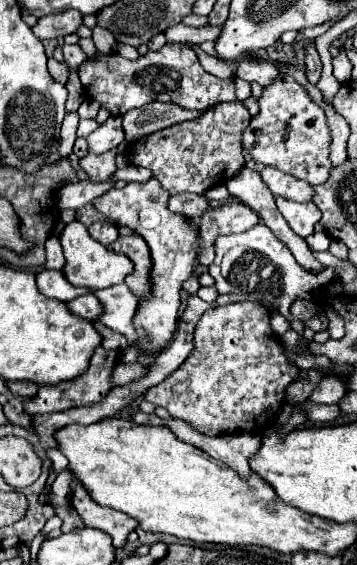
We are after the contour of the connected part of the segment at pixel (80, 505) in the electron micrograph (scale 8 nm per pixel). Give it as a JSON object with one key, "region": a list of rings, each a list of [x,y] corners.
{"region":[[[82,486],[74,488],[70,502],[86,526],[98,528],[98,530],[106,532],[108,536],[112,536],[114,548],[124,548],[128,534],[138,526],[138,520],[134,520],[122,512],[116,512],[112,508],[104,508],[104,506],[98,506],[96,502],[92,502],[88,492]]]}

